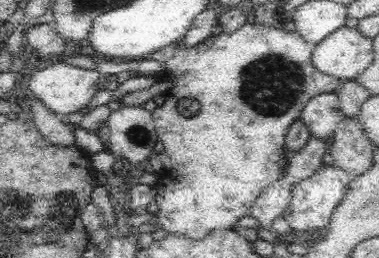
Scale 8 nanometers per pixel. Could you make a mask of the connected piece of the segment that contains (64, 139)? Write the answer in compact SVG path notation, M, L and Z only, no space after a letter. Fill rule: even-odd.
M37 98L26 99L24 105L30 106L33 122L46 142L56 146L73 146L75 137L73 131L62 122L56 114L44 106Z

